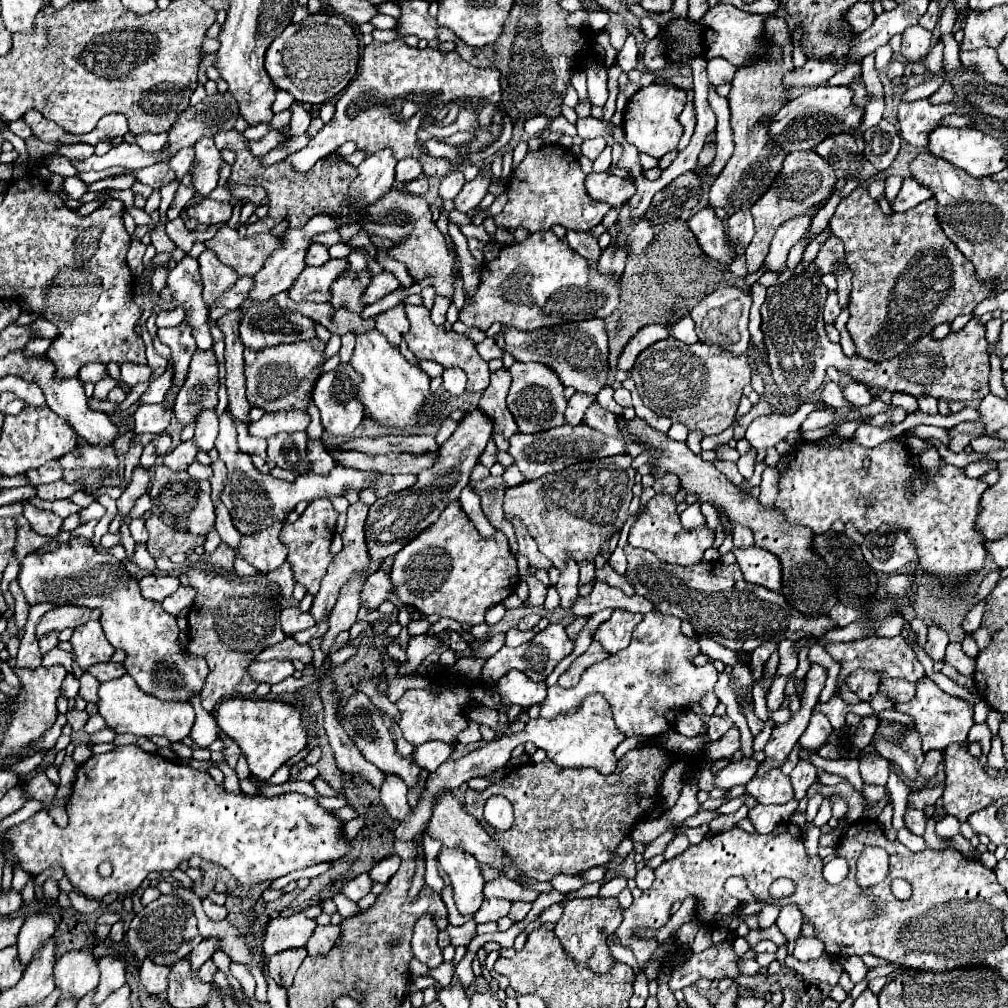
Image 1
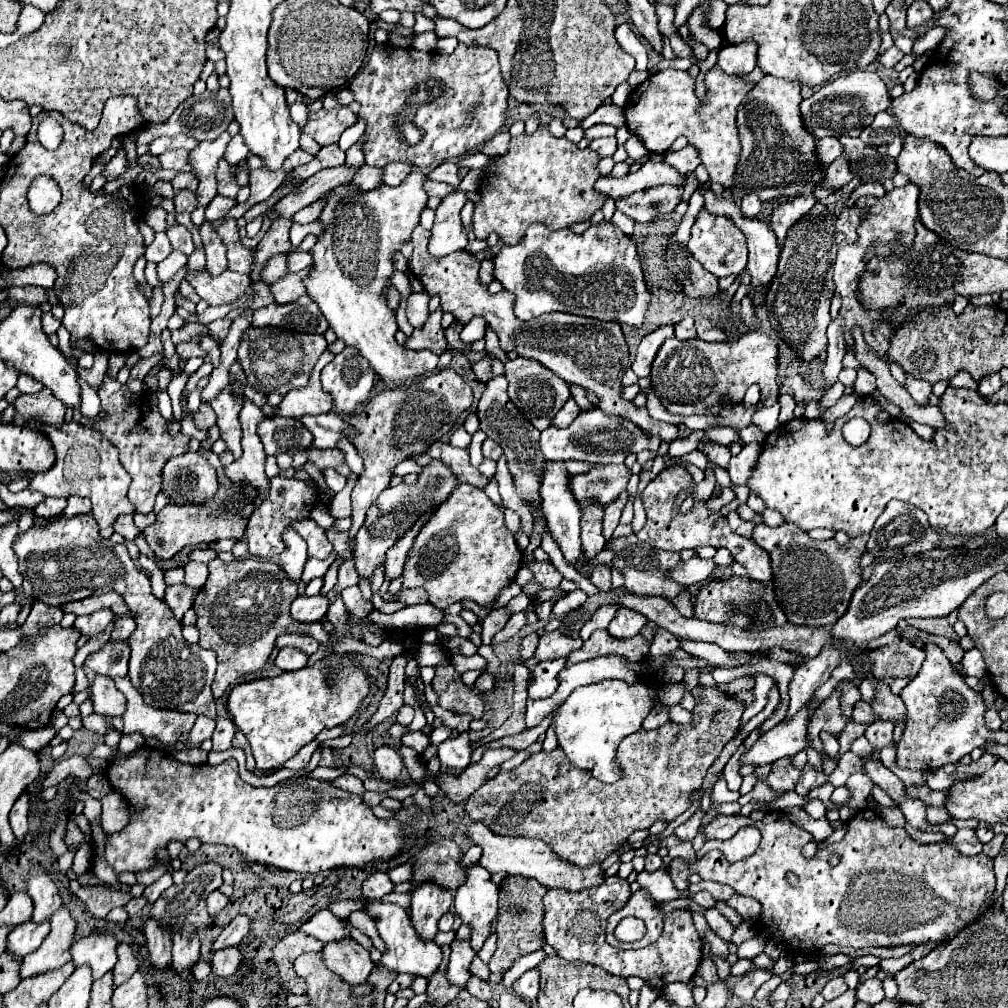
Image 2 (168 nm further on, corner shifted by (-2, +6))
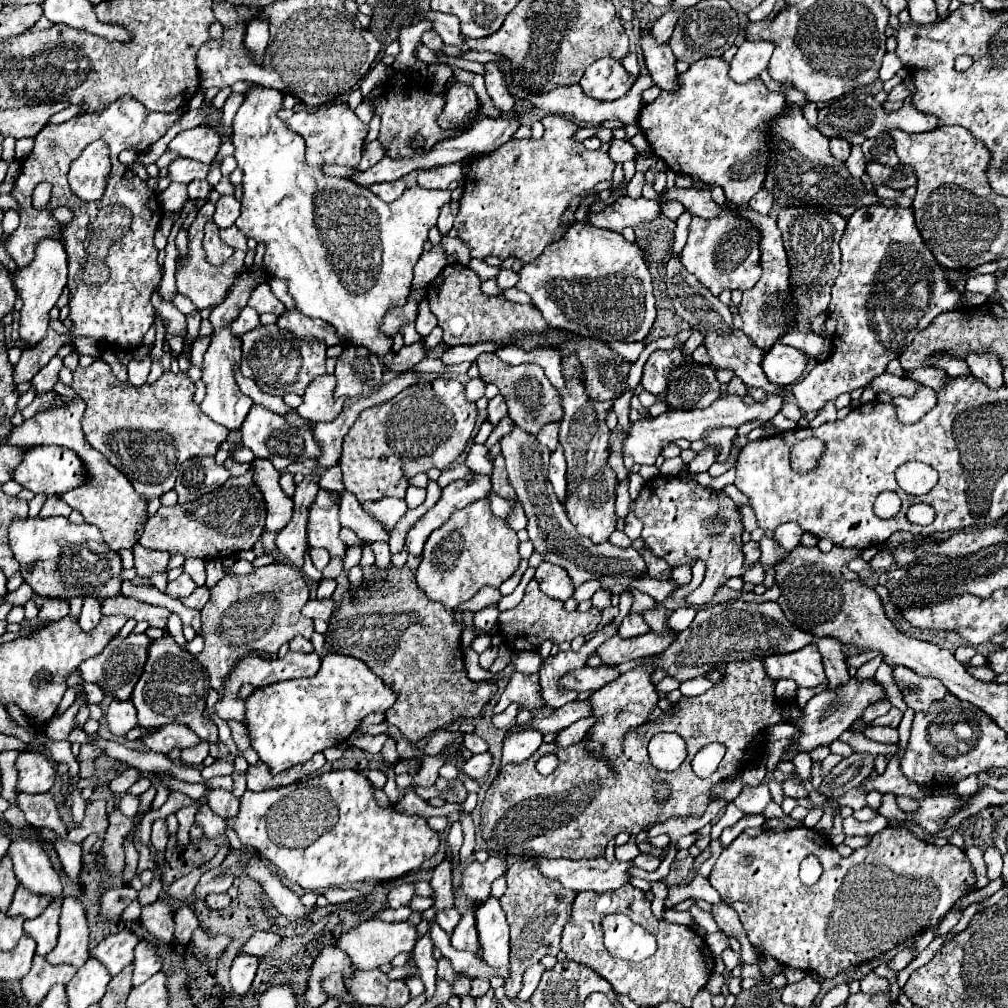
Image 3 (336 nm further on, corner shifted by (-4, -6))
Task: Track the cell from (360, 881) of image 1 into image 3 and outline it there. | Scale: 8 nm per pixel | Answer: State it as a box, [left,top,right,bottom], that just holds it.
[386,884,414,908]

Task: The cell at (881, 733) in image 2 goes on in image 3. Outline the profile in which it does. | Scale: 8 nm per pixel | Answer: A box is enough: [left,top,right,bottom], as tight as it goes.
[864,726,898,744]

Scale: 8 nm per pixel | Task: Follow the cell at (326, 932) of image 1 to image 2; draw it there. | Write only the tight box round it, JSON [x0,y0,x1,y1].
[322,940,374,986]

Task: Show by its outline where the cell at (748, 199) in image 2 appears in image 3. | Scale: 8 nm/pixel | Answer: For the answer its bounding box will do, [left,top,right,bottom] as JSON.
[748,190,774,214]

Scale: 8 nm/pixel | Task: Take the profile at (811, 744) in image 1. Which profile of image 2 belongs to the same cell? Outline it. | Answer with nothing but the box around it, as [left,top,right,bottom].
[872,644,924,695]

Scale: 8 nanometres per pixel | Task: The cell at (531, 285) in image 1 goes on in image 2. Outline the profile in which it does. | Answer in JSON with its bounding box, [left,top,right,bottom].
[494,220,650,324]

